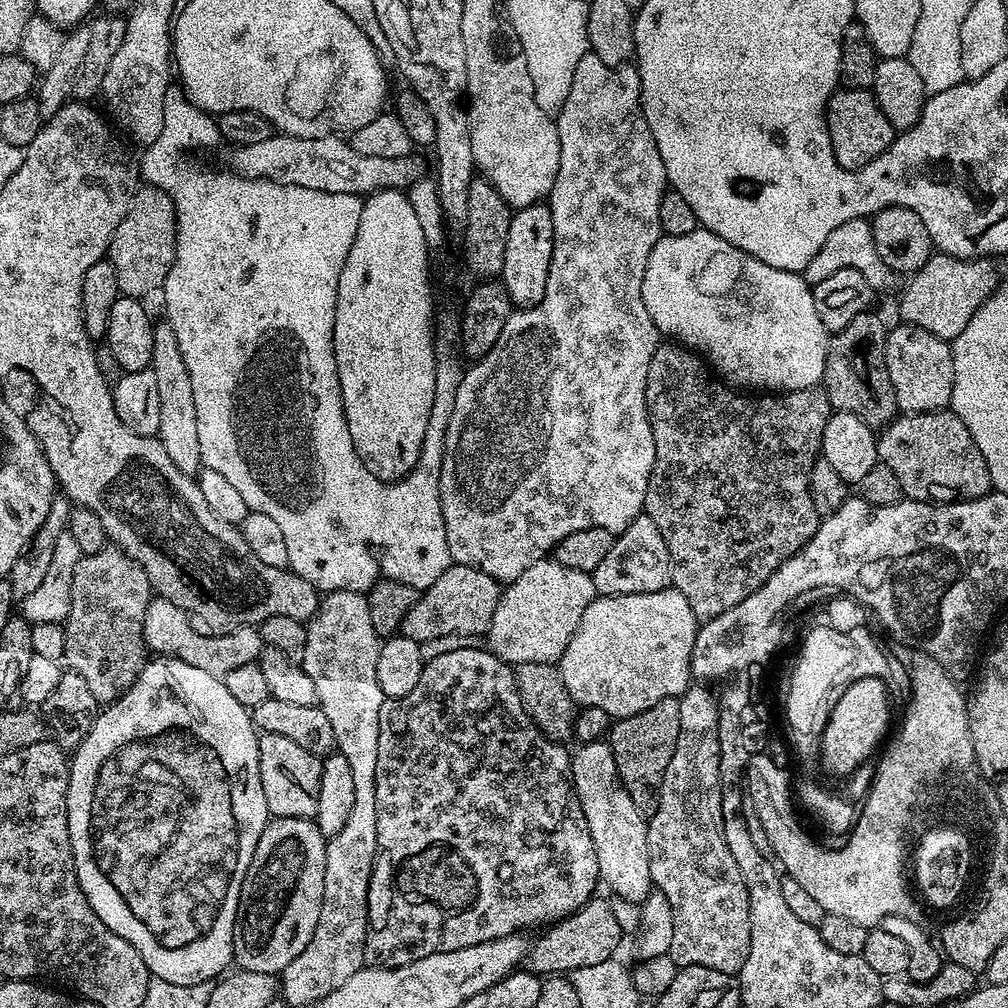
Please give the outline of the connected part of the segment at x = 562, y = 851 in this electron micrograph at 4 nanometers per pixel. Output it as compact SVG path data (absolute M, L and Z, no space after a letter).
M484 646L452 650L449 653L439 655L438 658L427 661L422 670L422 678L418 678L418 686L414 686L414 690L410 690L410 694L406 694L397 700L385 699L378 718L378 749L377 765L375 766L378 846L376 847L376 858L372 867L372 881L368 887L368 937L364 943L364 962L367 967L397 968L398 966L406 966L410 962L414 962L418 958L426 958L430 954L462 950L466 946L478 946L482 942L506 938L513 935L517 930L524 930L520 928L528 928L542 923L544 923L544 926L548 926L555 921L564 919L565 916L573 914L595 895L596 884L599 885L600 882L597 850L590 838L590 826L586 826L586 818L582 814L582 806L578 802L576 788L572 785L572 757L569 749L564 748L567 747L563 743L549 740L547 736L544 736L542 730L538 730L538 726L532 721L528 711L525 710L522 698L518 694L513 665L507 664L504 660L499 660L495 654L489 652L487 647Z

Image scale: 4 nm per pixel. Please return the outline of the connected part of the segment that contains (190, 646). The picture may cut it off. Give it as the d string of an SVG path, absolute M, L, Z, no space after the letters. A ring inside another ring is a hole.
M154 598L146 610L144 642L153 653L177 656L182 658L182 662L190 662L190 666L198 666L198 670L206 670L206 674L214 674L221 678L230 670L235 670L237 666L246 666L259 661L260 651L265 645L259 627L245 626L235 628L232 632L205 634L203 631L195 632L191 623L193 624L193 621L189 613L174 606L174 602Z

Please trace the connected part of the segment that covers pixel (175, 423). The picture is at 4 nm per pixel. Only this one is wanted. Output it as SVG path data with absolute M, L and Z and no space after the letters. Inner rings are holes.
M157 323L154 327L154 350L150 365L158 386L160 403L156 436L162 442L166 454L170 454L170 462L174 462L178 470L195 477L202 467L202 446L198 446L198 410L194 410L194 386L190 386L190 374L178 346L178 334L174 334L171 323L163 323Z

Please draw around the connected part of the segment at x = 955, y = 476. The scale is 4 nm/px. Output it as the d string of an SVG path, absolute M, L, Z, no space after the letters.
M941 410L938 412L909 412L907 414L897 415L896 419L879 433L876 442L876 455L879 463L890 466L890 470L894 470L894 475L898 477L898 486L902 486L904 496L909 500L926 500L938 504L950 504L961 500L977 500L978 498L987 496L989 492L993 491L990 470L986 470L986 458L982 458L982 450L978 450L978 445L974 443L974 438L970 438L970 430L966 430L962 418L958 418L950 410Z

